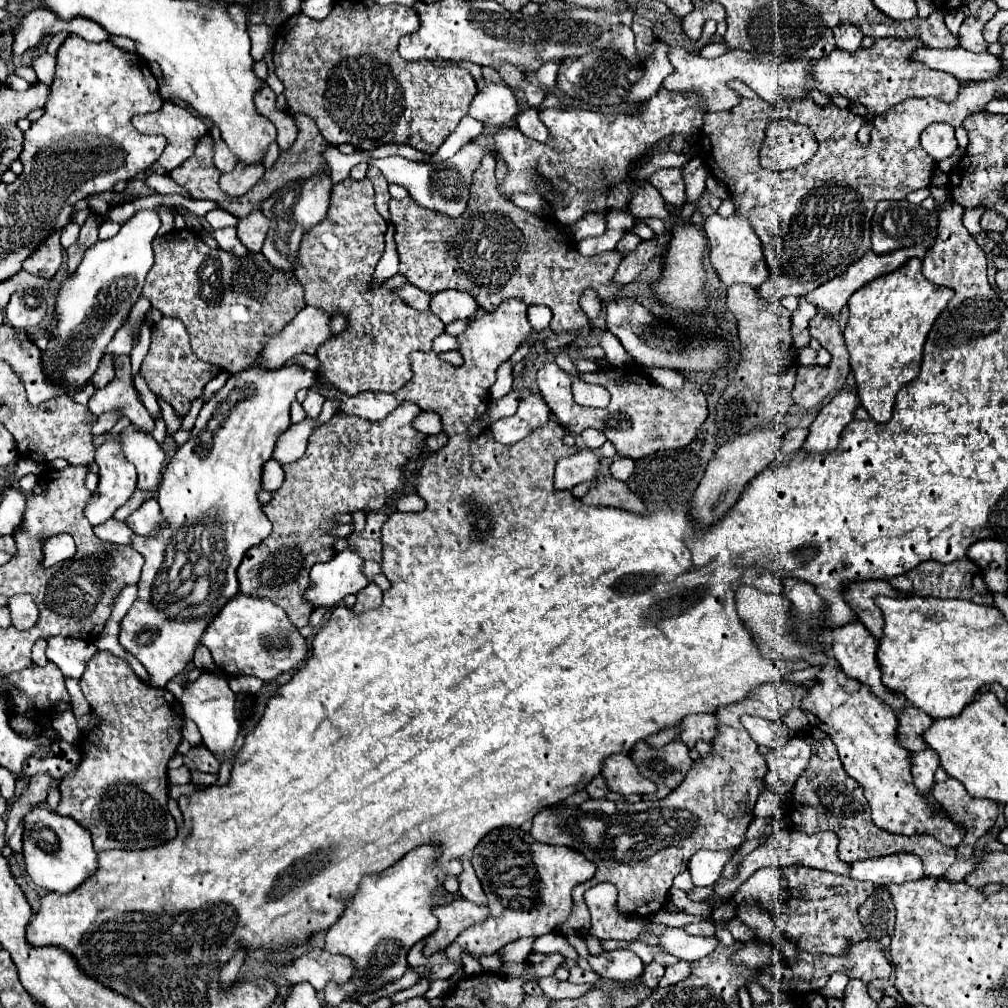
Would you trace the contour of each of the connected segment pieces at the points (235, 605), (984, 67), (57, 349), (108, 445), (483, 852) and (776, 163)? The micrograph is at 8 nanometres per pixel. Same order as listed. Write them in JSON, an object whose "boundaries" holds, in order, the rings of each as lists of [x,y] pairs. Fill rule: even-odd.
{"boundaries":[[[[236,595],[222,607],[212,625],[204,631],[202,643],[210,649],[216,665],[228,675],[254,675],[264,681],[296,669],[308,655],[308,643],[292,625],[286,611],[268,599]]],[[[962,47],[956,49],[918,49],[914,59],[930,65],[932,69],[940,69],[952,73],[956,79],[970,81],[986,81],[998,79],[1002,73],[1004,61],[992,53],[972,53]]],[[[158,207],[138,211],[122,225],[116,237],[92,245],[76,273],[66,283],[62,283],[54,307],[60,323],[54,331],[54,339],[50,339],[50,345],[44,351],[42,361],[46,365],[46,373],[50,373],[54,381],[66,381],[66,385],[70,385],[70,395],[90,381],[106,345],[110,343],[116,329],[124,325],[132,305],[138,301],[144,277],[154,263],[152,241],[158,229]]],[[[106,433],[104,437],[106,437],[106,441],[96,449],[96,465],[100,467],[100,473],[98,473],[100,483],[98,483],[98,489],[94,491],[88,507],[84,509],[84,513],[92,525],[100,525],[100,523],[108,521],[116,513],[116,509],[122,507],[132,497],[132,493],[136,489],[136,469],[130,461],[124,459],[122,433],[114,433],[114,435]]],[[[518,827],[490,831],[472,851],[472,865],[488,897],[490,917],[482,925],[472,925],[448,945],[444,955],[454,965],[462,965],[464,953],[480,959],[484,955],[494,955],[520,937],[540,937],[556,931],[556,927],[572,913],[570,891],[592,879],[596,873],[596,865],[578,851],[570,847],[542,845]]],[[[778,119],[768,127],[760,149],[760,163],[762,167],[774,171],[794,169],[810,161],[816,149],[818,143],[814,141],[814,133],[810,133],[806,125]]]]}

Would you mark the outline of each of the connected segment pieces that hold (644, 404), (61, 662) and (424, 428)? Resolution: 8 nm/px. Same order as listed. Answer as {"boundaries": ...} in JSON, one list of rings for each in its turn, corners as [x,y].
{"boundaries":[[[[546,363],[538,371],[538,387],[542,397],[546,399],[550,411],[558,417],[558,423],[572,435],[582,433],[588,427],[594,427],[602,431],[608,441],[614,443],[618,455],[630,457],[630,459],[640,459],[646,455],[652,455],[656,451],[666,451],[666,449],[680,449],[694,441],[700,425],[708,417],[708,405],[706,405],[706,395],[702,393],[700,385],[696,383],[686,383],[680,393],[666,391],[664,387],[656,385],[648,375],[640,371],[630,371],[622,367],[612,367],[612,369],[602,369],[598,373],[582,373],[582,381],[586,383],[598,383],[604,385],[612,399],[610,407],[606,409],[588,409],[580,407],[572,399],[570,391],[570,377],[556,365],[556,363]]],[[[50,637],[46,657],[58,665],[64,677],[80,679],[86,663],[96,653],[96,645],[90,641],[66,639],[66,637]]],[[[424,411],[420,417],[416,417],[414,425],[418,427],[418,431],[426,435],[438,435],[442,431],[442,419],[438,413],[432,413],[432,411],[430,413]]]]}

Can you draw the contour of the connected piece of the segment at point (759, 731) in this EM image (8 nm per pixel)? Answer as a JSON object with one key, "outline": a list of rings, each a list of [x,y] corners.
{"outline":[[[743,715],[741,723],[759,746],[763,745],[770,749],[780,749],[782,743],[794,737],[794,731],[788,729],[784,723],[774,723],[774,721],[752,717],[752,715]]]}

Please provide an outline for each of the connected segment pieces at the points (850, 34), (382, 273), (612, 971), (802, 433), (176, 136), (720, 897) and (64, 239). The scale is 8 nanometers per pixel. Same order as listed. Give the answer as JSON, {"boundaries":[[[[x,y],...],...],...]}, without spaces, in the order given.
{"boundaries":[[[[842,23],[834,29],[834,37],[836,37],[836,45],[842,51],[848,53],[856,53],[862,49],[862,31],[858,27],[854,27],[852,23]]],[[[392,229],[386,233],[386,251],[382,255],[382,259],[378,261],[376,273],[374,273],[374,285],[378,287],[382,281],[390,279],[392,275],[398,273],[398,253],[396,253],[396,243],[392,237]]],[[[616,949],[616,951],[602,951],[600,955],[590,955],[588,963],[594,973],[606,979],[636,979],[644,971],[644,963],[638,955]]],[[[796,427],[796,429],[790,429],[784,437],[784,443],[782,443],[782,449],[780,449],[780,455],[788,455],[796,449],[802,447],[802,443],[806,441],[808,437],[808,429],[806,427]]],[[[164,101],[164,107],[162,107],[160,111],[156,111],[156,113],[136,115],[136,117],[132,119],[132,123],[134,123],[134,127],[136,127],[140,133],[144,133],[144,135],[164,135],[164,137],[168,139],[162,157],[160,157],[160,159],[154,163],[154,167],[150,167],[146,173],[152,173],[152,171],[156,171],[156,173],[170,173],[172,169],[176,169],[178,165],[182,165],[182,161],[186,161],[186,159],[194,153],[194,147],[196,147],[198,139],[208,133],[206,125],[204,125],[204,121],[202,121],[200,117],[192,115],[190,111],[182,109],[180,105],[176,105],[176,103],[172,103],[172,101]]],[[[778,829],[774,831],[762,845],[758,845],[752,853],[748,853],[740,865],[736,867],[736,873],[732,877],[720,877],[714,883],[714,893],[712,897],[708,897],[704,903],[710,909],[720,907],[722,903],[730,901],[734,897],[734,893],[738,891],[738,887],[758,869],[768,867],[768,865],[780,865],[780,867],[788,867],[788,865],[806,865],[806,867],[814,867],[814,869],[822,869],[822,871],[830,871],[830,873],[838,873],[844,877],[850,877],[850,863],[842,861],[838,857],[838,843],[840,837],[832,831],[820,831],[816,835],[806,835],[802,831],[790,831],[790,829]]],[[[70,222],[61,231],[60,242],[64,249],[67,249],[71,245],[75,244],[78,240],[80,227],[74,222]]]]}

